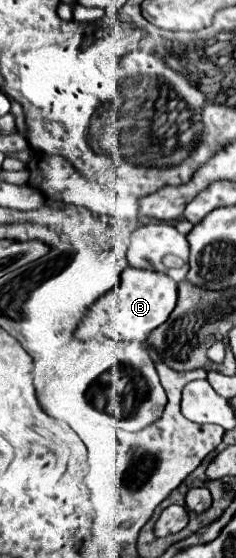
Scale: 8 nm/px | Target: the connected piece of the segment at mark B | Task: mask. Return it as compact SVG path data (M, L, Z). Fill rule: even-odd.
M126 267L118 287L110 291L110 295L104 295L90 307L86 313L86 319L76 331L78 339L96 339L96 337L110 337L110 339L124 339L124 341L146 341L152 329L160 327L172 309L176 307L178 291L176 281L172 281L168 275L148 269L136 269ZM96 327L96 329L94 329Z

